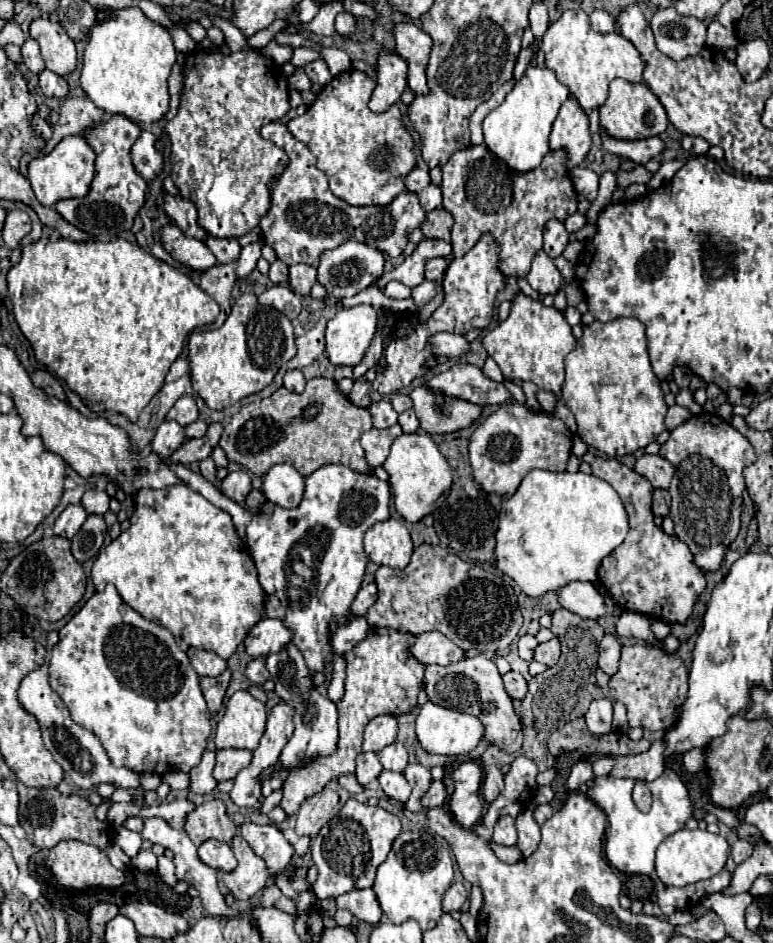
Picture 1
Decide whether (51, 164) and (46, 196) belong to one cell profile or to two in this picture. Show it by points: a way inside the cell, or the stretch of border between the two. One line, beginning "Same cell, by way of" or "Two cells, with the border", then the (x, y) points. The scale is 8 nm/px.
Same cell, by way of (47, 181)

